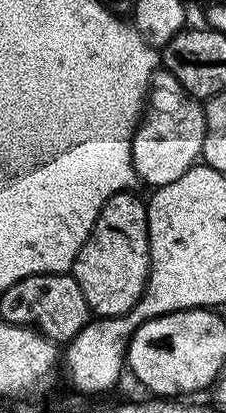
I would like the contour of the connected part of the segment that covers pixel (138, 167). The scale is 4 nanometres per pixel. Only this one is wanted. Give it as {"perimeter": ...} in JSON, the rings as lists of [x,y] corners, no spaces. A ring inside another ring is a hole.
{"perimeter":[[[158,69],[151,78],[148,116],[142,117],[131,140],[131,162],[136,177],[158,188],[183,176],[200,159],[204,144],[204,105],[185,92],[175,76]]]}

